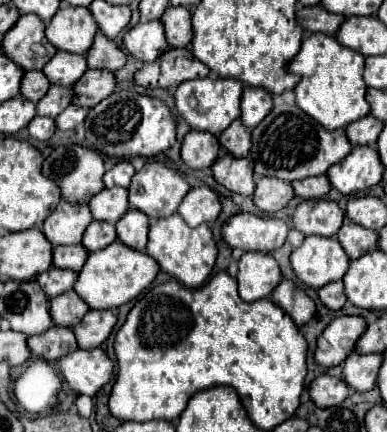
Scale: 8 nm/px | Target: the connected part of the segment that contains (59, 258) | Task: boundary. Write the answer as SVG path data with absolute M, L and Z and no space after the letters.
M73 244L73 246L55 246L53 250L53 266L59 268L71 268L75 272L79 272L85 264L87 258L87 250L81 244Z

